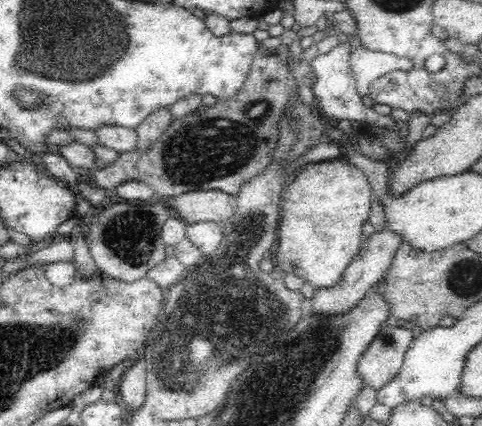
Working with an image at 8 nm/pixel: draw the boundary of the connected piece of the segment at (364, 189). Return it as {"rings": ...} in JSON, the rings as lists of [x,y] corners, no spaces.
{"rings":[[[324,160],[307,165],[281,194],[277,269],[303,278],[314,288],[337,284],[361,250],[361,228],[368,222],[371,194],[365,173],[349,162]]]}

